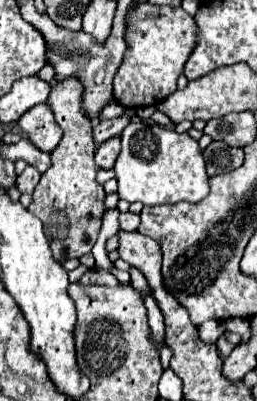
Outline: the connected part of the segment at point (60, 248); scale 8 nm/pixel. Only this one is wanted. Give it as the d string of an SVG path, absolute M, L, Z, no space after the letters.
M74 78L56 84L48 104L56 116L56 122L64 130L64 138L50 154L52 168L42 174L38 186L32 192L32 204L28 210L42 220L54 258L62 264L68 258L80 258L92 250L102 226L100 218L104 214L106 194L104 188L96 182L96 146L92 142L92 122L82 110L82 84Z

